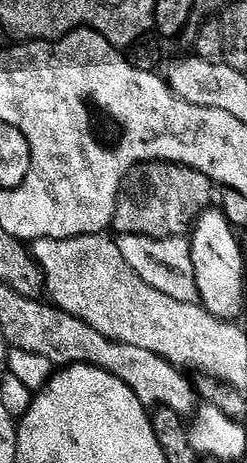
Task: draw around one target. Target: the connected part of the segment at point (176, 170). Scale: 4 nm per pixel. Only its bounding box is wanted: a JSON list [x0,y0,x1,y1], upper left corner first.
[114,162,212,238]

